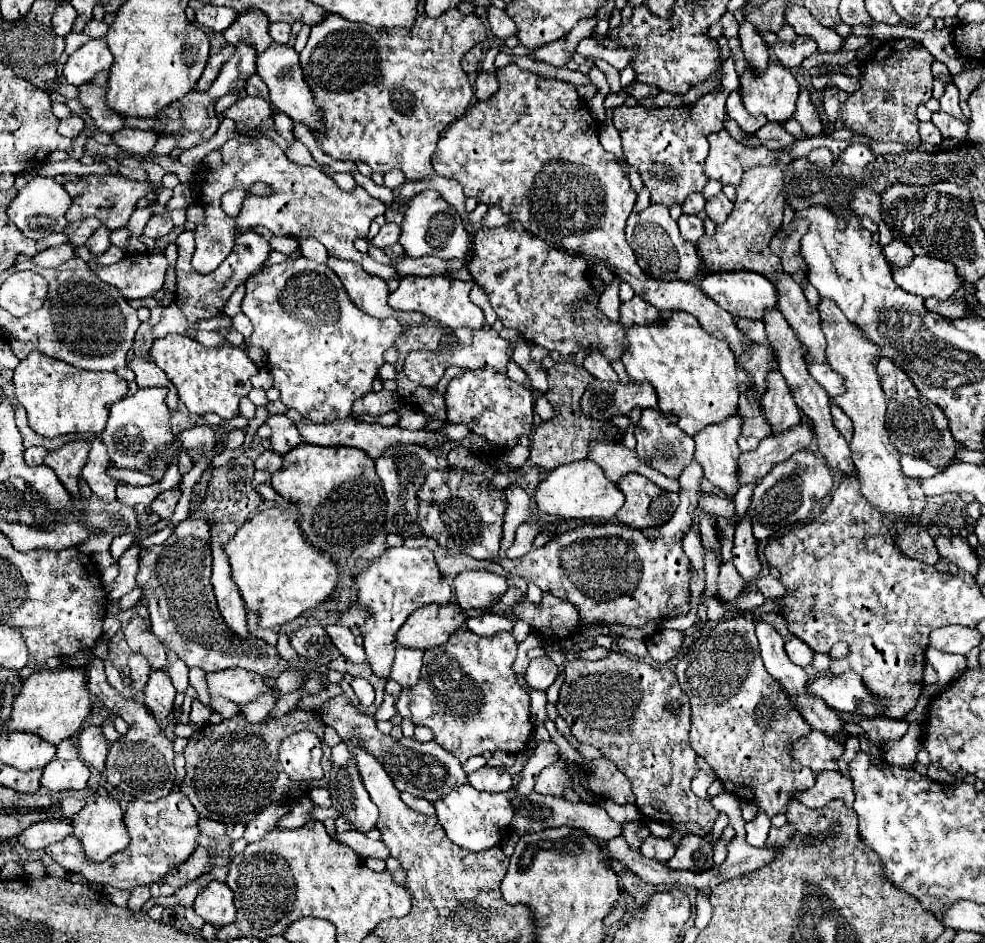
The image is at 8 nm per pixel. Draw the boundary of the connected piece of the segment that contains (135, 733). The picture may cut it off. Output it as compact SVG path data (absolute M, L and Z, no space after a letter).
M93 661L89 665L89 691L115 715L123 717L129 723L127 735L123 735L119 741L115 741L107 753L107 763L105 763L105 779L107 783L121 791L121 793L131 793L135 799L141 801L157 801L171 793L173 781L175 781L175 767L173 767L173 743L167 739L163 729L157 725L155 717L147 713L145 705L135 701L135 699L125 699L117 689L113 689L107 683L103 661Z

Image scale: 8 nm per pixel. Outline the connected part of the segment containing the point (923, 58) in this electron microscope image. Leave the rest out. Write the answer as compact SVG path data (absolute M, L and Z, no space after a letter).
M893 39L881 43L875 55L863 65L859 89L853 91L841 107L841 125L867 135L873 141L919 143L917 107L931 99L931 53L917 41Z

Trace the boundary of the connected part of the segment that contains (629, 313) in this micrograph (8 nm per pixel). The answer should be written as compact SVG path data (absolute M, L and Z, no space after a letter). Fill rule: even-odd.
M633 297L627 303L621 303L619 309L621 317L619 323L623 327L633 327L633 325L651 325L655 321L655 317L659 317L659 311L653 305L647 305L641 297Z

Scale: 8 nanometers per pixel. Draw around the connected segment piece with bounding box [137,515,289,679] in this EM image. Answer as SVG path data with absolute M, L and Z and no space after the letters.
M187 517L181 521L169 539L161 545L153 545L147 549L141 549L139 553L139 571L137 571L137 585L143 589L143 599L147 601L149 617L151 617L151 631L155 637L167 647L173 649L181 661L185 661L189 667L199 667L205 673L241 667L247 671L255 671L267 679L279 677L279 673L287 671L287 661L283 661L275 647L263 645L255 637L235 637L235 633L227 631L227 625L223 617L219 617L219 609L215 607L215 595L211 585L211 523L207 519Z

